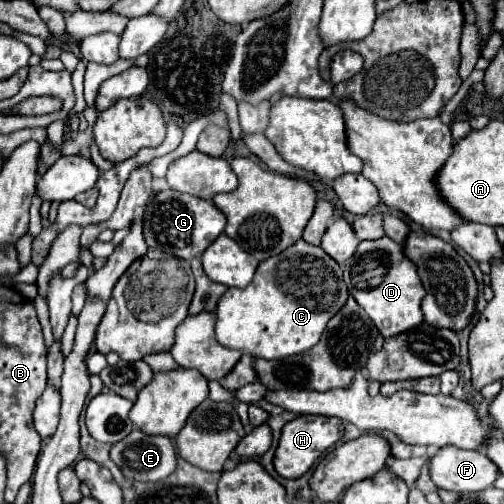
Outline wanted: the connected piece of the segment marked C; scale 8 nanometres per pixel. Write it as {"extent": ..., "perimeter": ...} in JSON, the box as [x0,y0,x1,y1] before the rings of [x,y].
{"extent":[216,240,350,358],"perimeter":[[[298,240],[284,252],[260,262],[254,280],[246,288],[228,288],[216,310],[216,340],[228,348],[244,350],[260,358],[286,358],[312,348],[328,320],[346,304],[350,292],[342,280],[342,268],[320,246]]]}

